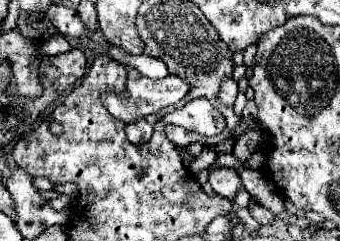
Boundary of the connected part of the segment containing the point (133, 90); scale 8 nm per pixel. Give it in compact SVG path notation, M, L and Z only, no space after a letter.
M129 69L125 91L123 93L105 91L105 93L101 93L101 103L113 117L121 119L123 123L135 123L143 117L149 117L153 113L159 113L159 111L175 105L179 99L183 99L187 95L187 91L189 91L189 85L175 75L167 75L163 79L149 79L149 77L141 75L137 69Z

